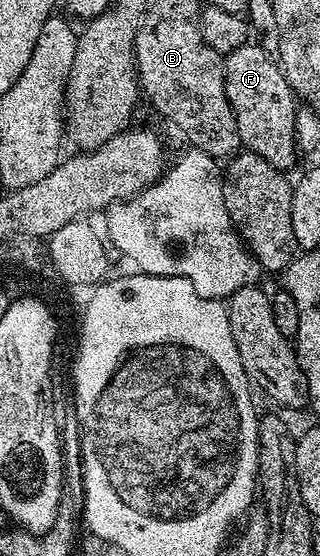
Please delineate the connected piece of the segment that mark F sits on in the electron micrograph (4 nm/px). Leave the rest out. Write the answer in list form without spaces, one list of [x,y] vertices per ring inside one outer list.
[[[247,43],[225,54],[224,72],[226,94],[230,106],[234,108],[243,146],[249,152],[260,155],[260,159],[268,159],[272,167],[290,171],[300,154],[294,127],[296,94],[287,83],[279,62],[271,54],[265,53],[261,44]]]

